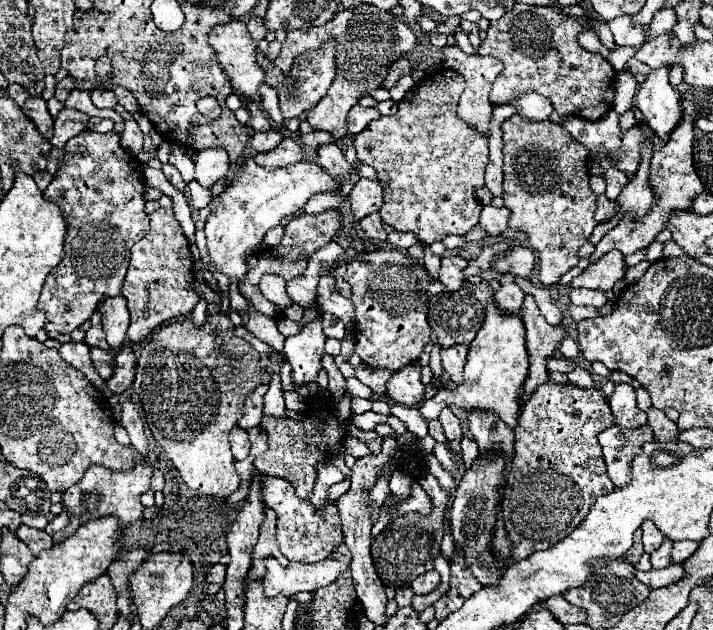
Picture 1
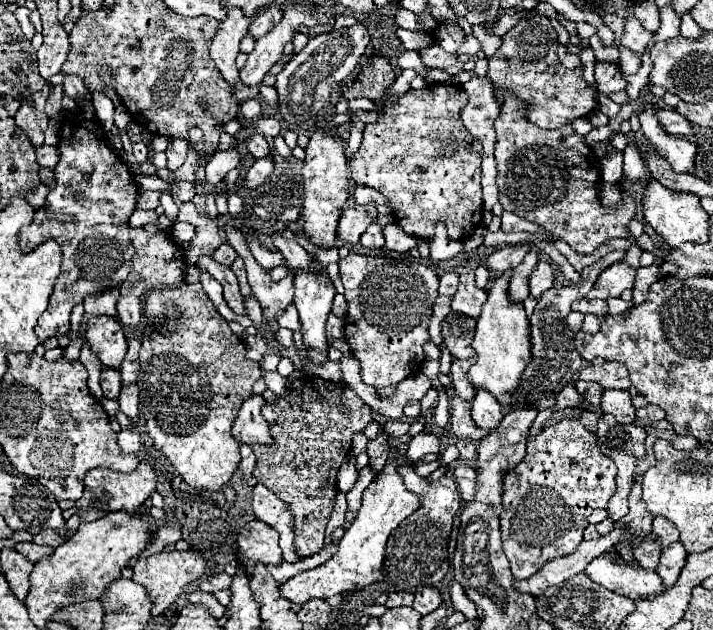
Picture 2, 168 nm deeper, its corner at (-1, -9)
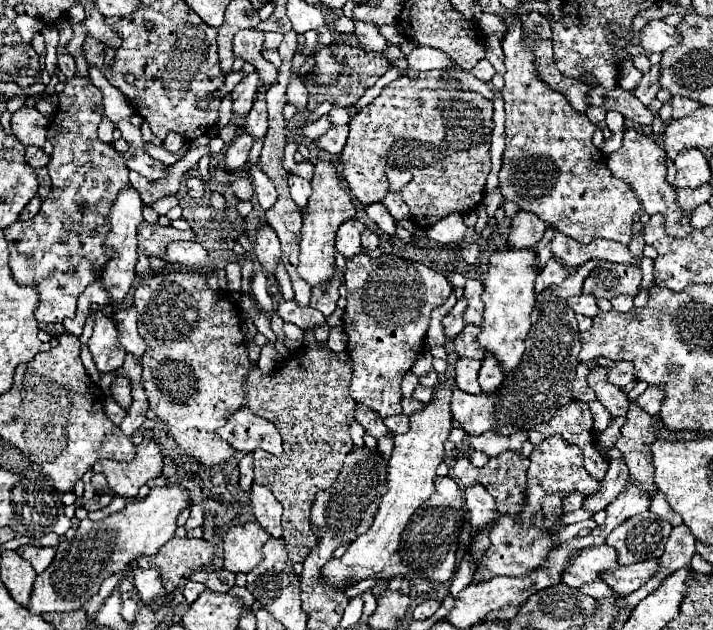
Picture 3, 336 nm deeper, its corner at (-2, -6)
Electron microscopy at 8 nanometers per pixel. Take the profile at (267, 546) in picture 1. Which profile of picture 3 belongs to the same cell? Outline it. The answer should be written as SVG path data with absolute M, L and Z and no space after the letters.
M256 522L234 526L224 536L224 568L238 574L248 574L262 560L262 546L270 534Z

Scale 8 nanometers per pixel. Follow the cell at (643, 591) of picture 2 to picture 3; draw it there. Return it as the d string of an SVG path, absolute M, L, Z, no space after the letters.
M608 544L582 548L570 554L570 562L560 576L560 582L578 588L586 582L600 580L598 574L604 574L606 570L614 570L614 566L618 566L616 554L614 548L610 548Z

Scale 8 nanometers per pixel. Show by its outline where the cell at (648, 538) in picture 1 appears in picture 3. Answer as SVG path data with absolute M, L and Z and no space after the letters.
M658 492L654 498L652 498L652 504L650 504L650 510L654 512L654 514L658 514L660 518L666 518L672 526L678 526L678 524L682 524L682 518L674 512L674 508L670 508L670 504L666 502L666 498L664 498L664 494L662 492Z

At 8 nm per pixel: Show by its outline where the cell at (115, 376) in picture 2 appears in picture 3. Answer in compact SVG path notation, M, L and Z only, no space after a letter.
M118 376L118 378L112 382L112 396L114 396L114 400L116 400L122 408L128 408L128 406L132 404L132 386L130 386L128 378Z

